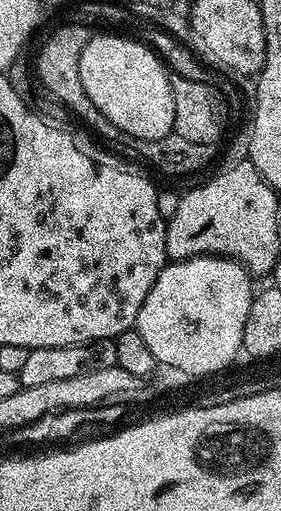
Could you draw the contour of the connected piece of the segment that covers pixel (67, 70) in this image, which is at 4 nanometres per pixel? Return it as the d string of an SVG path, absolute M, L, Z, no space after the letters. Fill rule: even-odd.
M63 22L63 27L58 27L46 39L46 44L38 51L38 75L36 79L41 86L47 87L52 93L56 93L59 104L67 107L78 119L83 119L96 134L110 143L123 142L124 136L96 105L92 105L92 97L84 93L84 85L80 85L80 53L84 53L84 45L88 45L92 31L91 28L81 27L75 23Z

